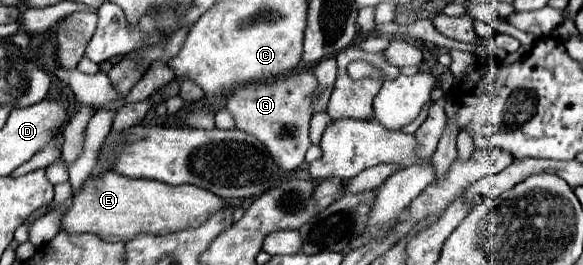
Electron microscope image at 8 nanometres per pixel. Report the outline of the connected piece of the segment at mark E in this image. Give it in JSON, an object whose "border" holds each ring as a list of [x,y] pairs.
{"border":[[[107,171],[101,179],[89,177],[75,195],[71,209],[63,215],[63,231],[95,233],[103,241],[127,243],[141,233],[167,235],[189,227],[199,227],[213,213],[229,207],[229,203],[197,185],[167,185],[153,179],[133,179],[115,171]]]}

